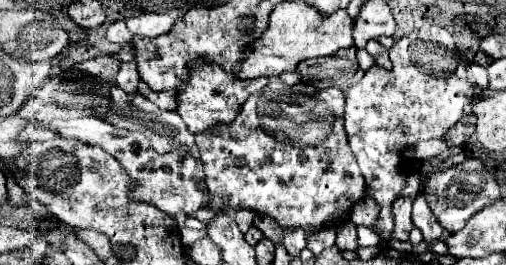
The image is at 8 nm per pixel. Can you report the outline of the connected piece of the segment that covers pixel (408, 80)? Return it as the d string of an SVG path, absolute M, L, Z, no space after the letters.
M426 26L414 30L412 34L400 38L390 48L390 60L394 68L382 70L380 66L372 66L364 78L350 86L346 92L346 108L344 108L344 126L348 132L348 142L354 158L370 186L370 196L382 206L378 230L382 230L382 240L390 238L392 232L392 202L396 194L406 186L406 174L402 174L402 158L400 152L408 146L416 146L428 138L442 138L462 116L462 110L470 104L470 94L466 94L466 54L462 54L450 36L450 32L442 26Z

